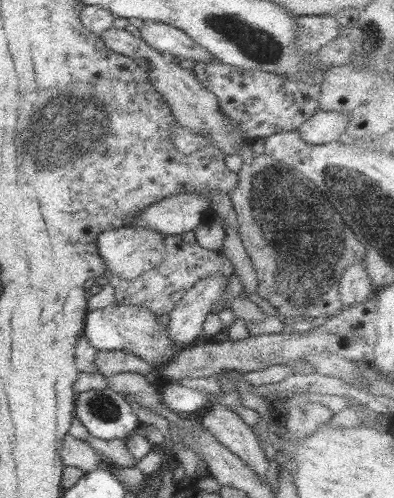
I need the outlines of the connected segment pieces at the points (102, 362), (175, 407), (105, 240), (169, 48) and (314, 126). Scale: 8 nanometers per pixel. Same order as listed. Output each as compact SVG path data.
M97 351L95 357L94 364L98 367L96 372L102 373L106 378L129 372L153 377L156 372L142 357L128 351Z
M169 383L160 393L164 407L186 416L191 416L198 408L213 400L206 390L188 388L180 383Z
M124 226L102 232L97 238L97 249L107 266L107 274L132 280L152 267L162 264L166 257L164 234L157 231L150 228Z
M146 21L140 29L140 38L154 50L170 58L194 60L195 64L200 61L208 63L215 58L188 34L168 24Z
M317 112L298 127L300 138L308 144L326 144L342 140L350 122L346 113Z

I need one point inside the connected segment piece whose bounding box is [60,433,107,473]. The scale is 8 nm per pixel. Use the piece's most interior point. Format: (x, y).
(74, 452)

